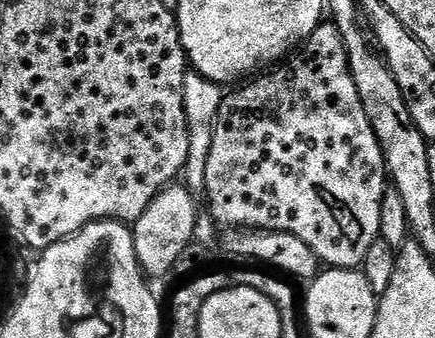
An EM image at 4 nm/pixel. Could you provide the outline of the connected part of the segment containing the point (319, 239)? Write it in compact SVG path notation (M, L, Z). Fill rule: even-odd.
M322 22L311 33L308 40L301 45L299 51L290 55L280 66L234 87L219 106L215 138L211 142L211 154L207 154L207 182L204 199L209 200L209 212L213 215L215 223L222 224L222 229L295 234L295 238L303 238L303 242L307 242L307 246L311 246L311 250L315 250L322 265L332 268L358 269L371 246L380 237L380 211L382 210L382 200L388 190L389 179L385 170L385 155L381 152L373 123L367 118L365 107L359 98L355 78L351 78L349 59L347 50L343 46L343 38L337 27L331 22Z

